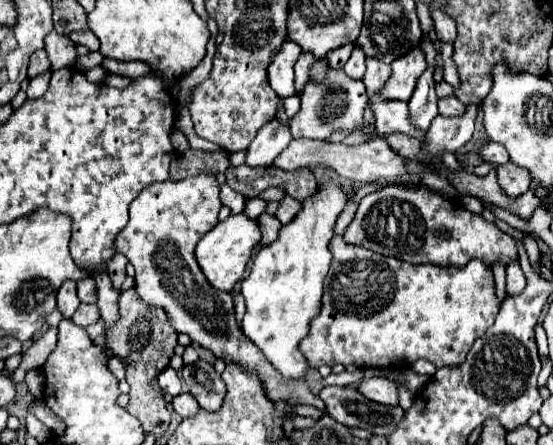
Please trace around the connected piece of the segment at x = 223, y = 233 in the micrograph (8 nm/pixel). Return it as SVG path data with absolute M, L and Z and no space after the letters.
M243 212L229 216L227 220L219 222L213 230L209 230L197 244L195 248L195 258L197 264L201 266L207 282L223 292L231 292L233 286L241 280L243 272L245 272L245 264L251 258L253 248L261 242L261 232L255 220L247 218Z

